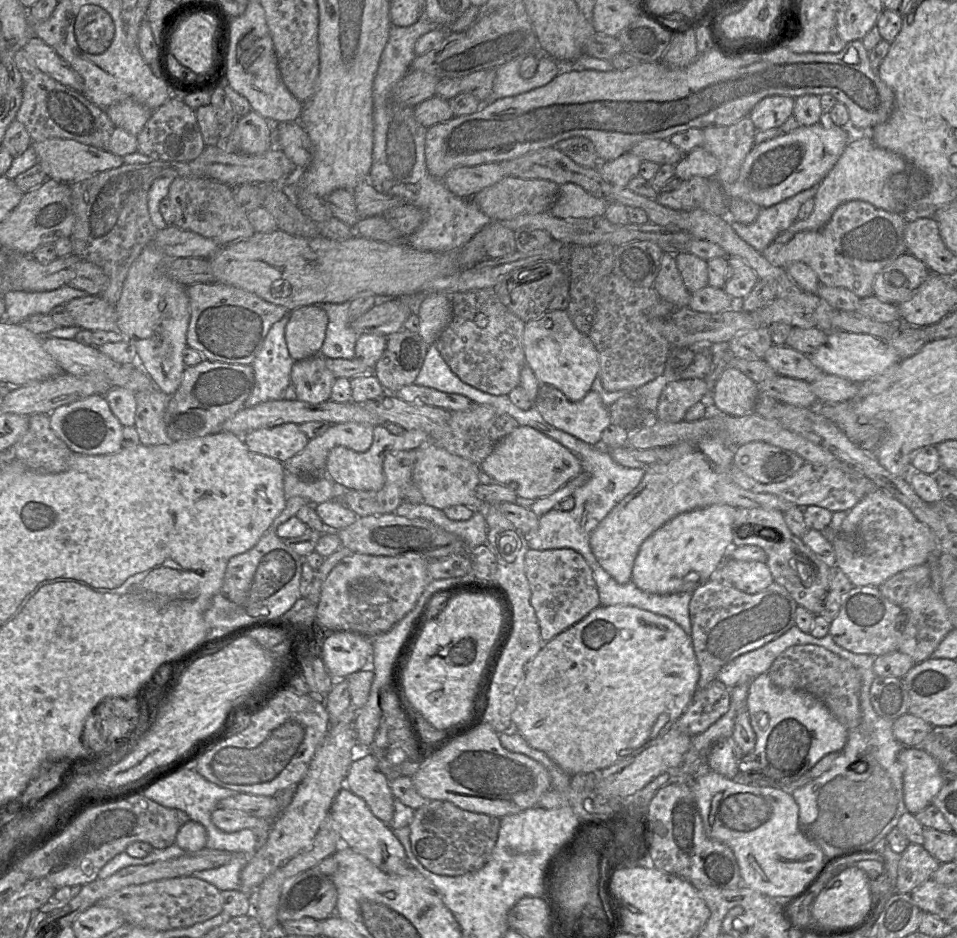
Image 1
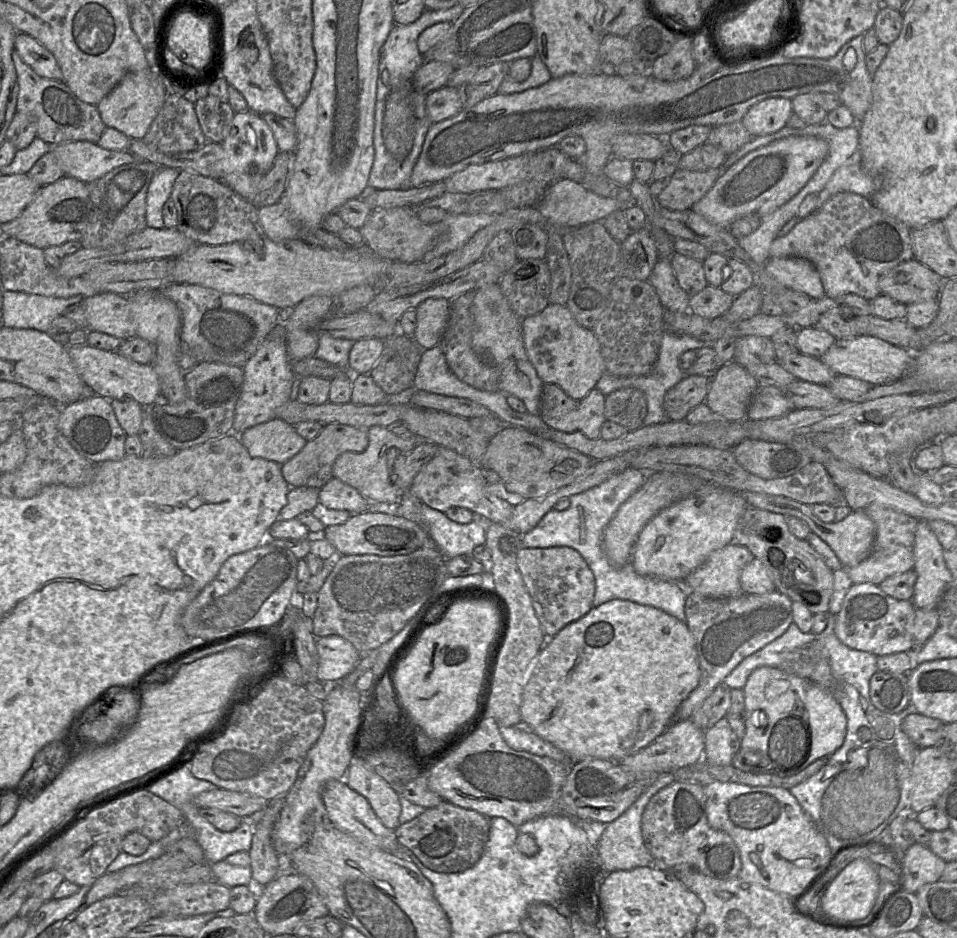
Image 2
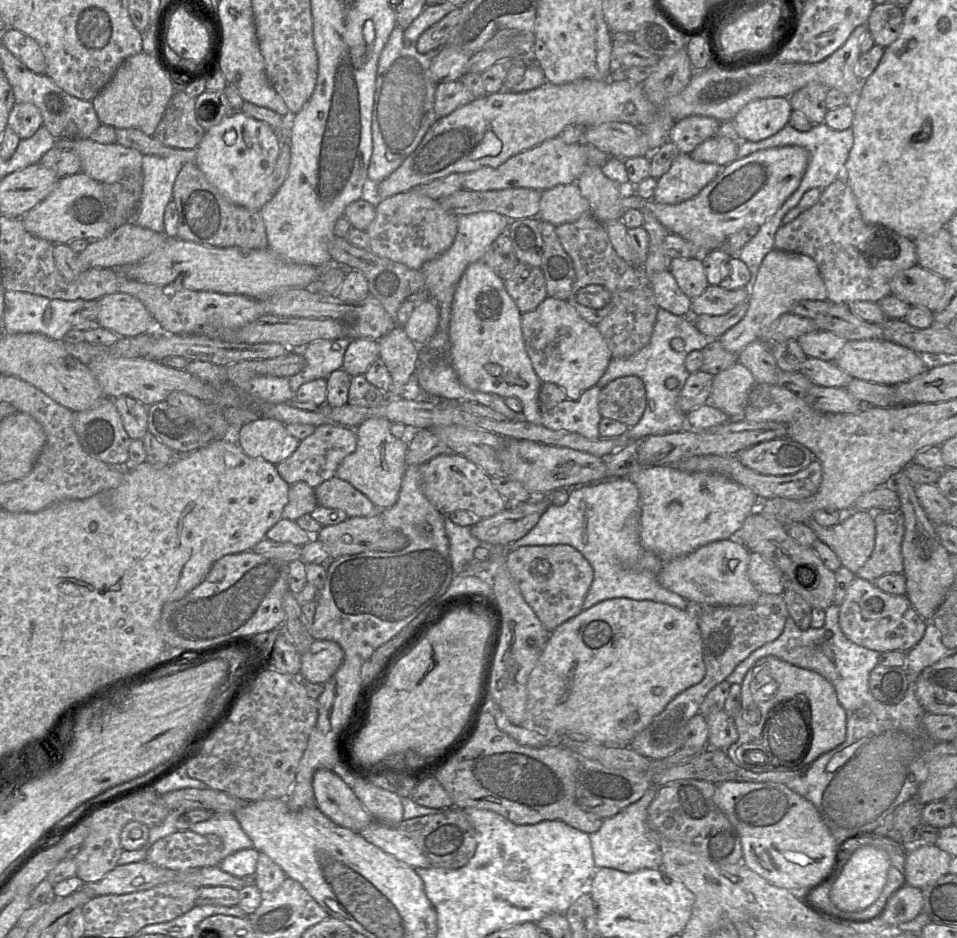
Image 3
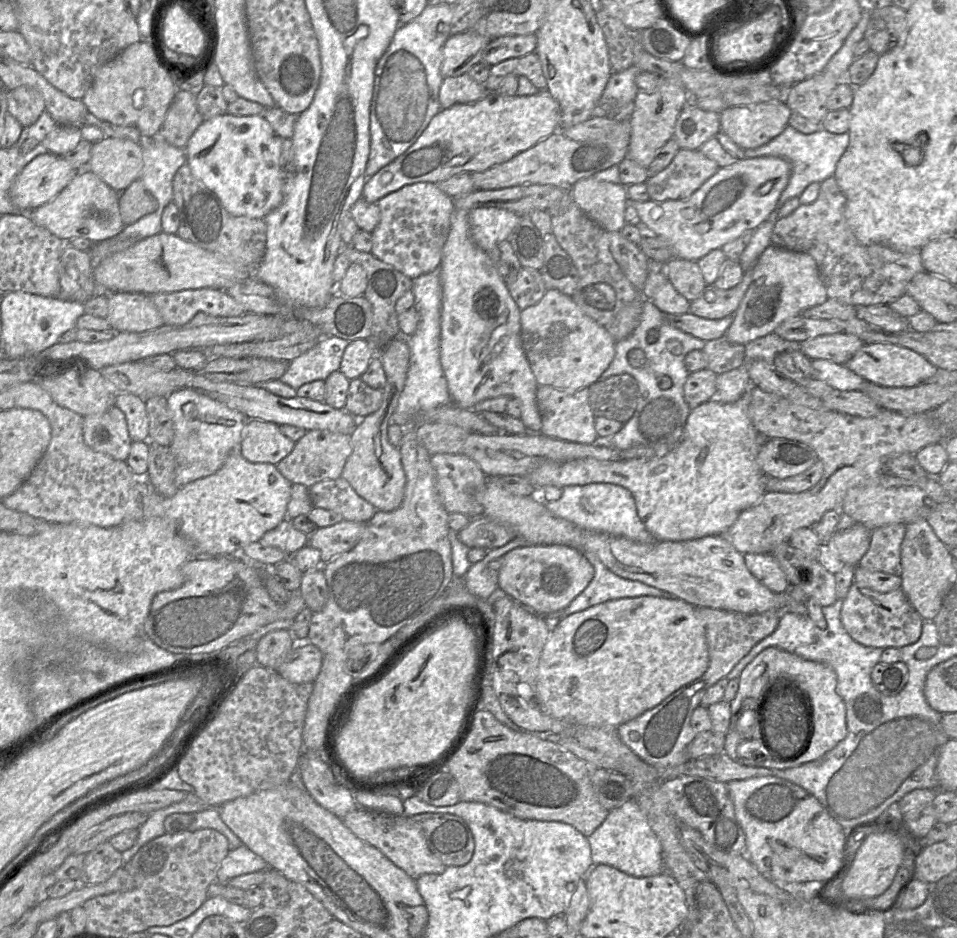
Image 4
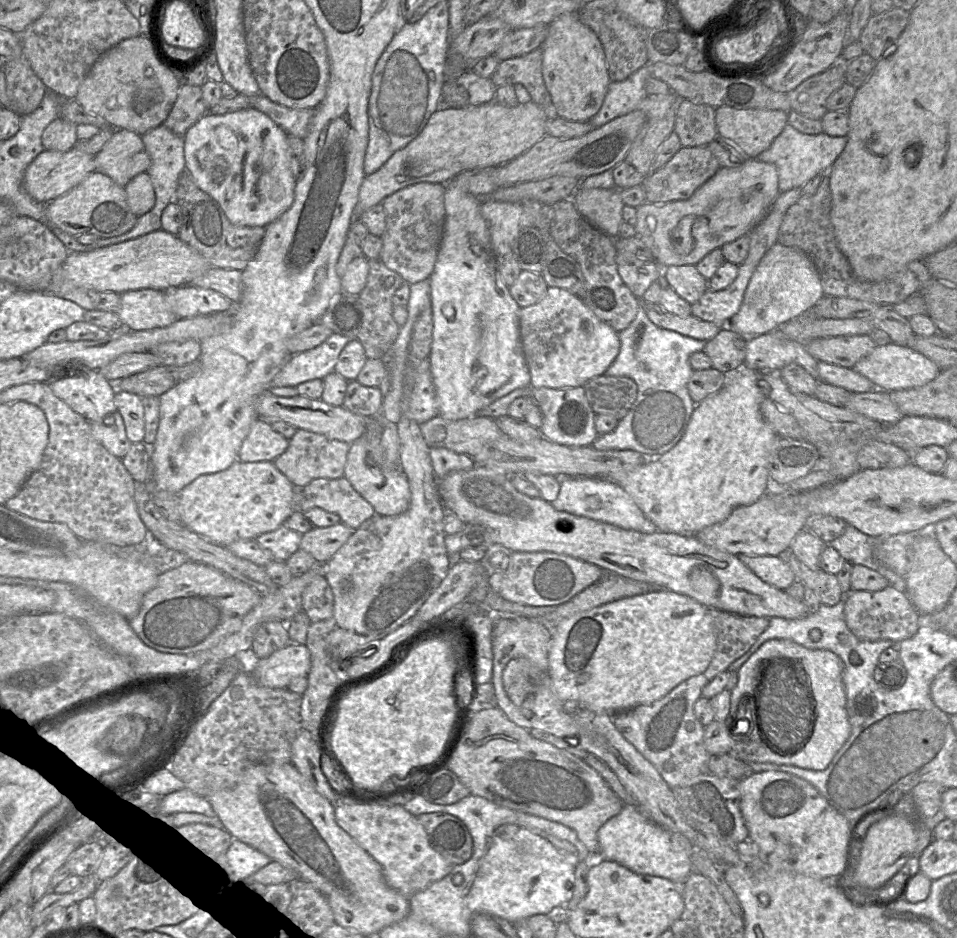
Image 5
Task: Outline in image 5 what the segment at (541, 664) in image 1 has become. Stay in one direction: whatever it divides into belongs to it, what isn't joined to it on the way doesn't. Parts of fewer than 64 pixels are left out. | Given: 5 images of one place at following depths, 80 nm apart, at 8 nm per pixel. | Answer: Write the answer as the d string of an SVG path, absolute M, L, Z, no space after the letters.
M660 589L660 590L651 591L651 592L645 593L645 594L636 595L633 597L622 598L622 599L601 605L599 607L593 608L591 610L577 613L575 615L572 615L571 617L565 618L562 621L560 621L557 624L557 626L554 629L552 629L552 639L551 639L550 646L549 646L548 662L549 662L549 677L551 679L552 687L553 687L554 692L557 695L557 697L563 702L564 709L567 712L574 712L576 710L589 710L589 711L592 711L595 713L608 713L608 714L614 715L616 713L624 712L624 711L630 710L630 709L635 708L640 705L651 704L651 703L663 698L665 695L667 695L671 690L673 690L676 686L678 686L683 681L685 681L693 676L696 676L696 675L703 673L708 668L708 666L714 656L715 650L716 650L715 626L714 626L712 617L710 615L709 609L714 609L714 608L707 608L704 605L700 604L699 602L695 601L694 599L692 599L686 595L679 594L679 593L676 593L676 592L673 592L670 590L666 590L666 589Z

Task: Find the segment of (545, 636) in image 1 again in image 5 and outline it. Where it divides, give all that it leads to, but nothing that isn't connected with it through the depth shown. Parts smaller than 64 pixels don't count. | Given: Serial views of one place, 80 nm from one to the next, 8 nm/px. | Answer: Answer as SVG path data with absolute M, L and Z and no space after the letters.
M509 552L510 562L507 569L489 571L490 591L503 599L533 607L558 606L569 601L587 587L598 582L603 576L602 568L554 552Z

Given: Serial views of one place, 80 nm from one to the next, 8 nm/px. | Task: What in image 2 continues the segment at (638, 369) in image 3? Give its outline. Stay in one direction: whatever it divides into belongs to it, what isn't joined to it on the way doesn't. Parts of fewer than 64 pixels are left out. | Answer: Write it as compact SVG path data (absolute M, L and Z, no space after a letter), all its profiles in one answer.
M664 327L657 362L648 375L617 377L605 372L596 383L595 388L601 391L604 396L622 388L636 388L641 390L647 402L647 414L643 420L642 426L663 423L667 421L663 407L665 394L670 388L686 377L686 372L680 367L681 355L688 350L698 350L705 345L708 344L702 340L689 335L674 333Z

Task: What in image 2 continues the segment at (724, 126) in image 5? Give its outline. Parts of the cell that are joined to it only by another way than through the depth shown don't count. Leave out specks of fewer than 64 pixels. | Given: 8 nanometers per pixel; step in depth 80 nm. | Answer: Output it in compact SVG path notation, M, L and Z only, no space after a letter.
M771 97L754 104L741 122L753 137L764 136L786 126L792 112L791 99Z

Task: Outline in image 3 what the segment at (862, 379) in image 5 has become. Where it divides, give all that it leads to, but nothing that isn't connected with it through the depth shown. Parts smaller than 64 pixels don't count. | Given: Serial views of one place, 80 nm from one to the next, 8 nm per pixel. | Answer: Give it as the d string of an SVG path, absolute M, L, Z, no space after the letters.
M807 357L799 372L807 376L814 385L823 387L846 388L853 379L834 362L811 357Z

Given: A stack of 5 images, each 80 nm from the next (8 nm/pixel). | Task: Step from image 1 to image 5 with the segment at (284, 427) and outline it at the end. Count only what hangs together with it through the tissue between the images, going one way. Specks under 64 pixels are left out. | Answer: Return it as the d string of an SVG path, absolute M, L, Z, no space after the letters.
M257 419L253 422L239 451L238 460L242 462L273 462L284 453L289 440L274 431L270 422Z

